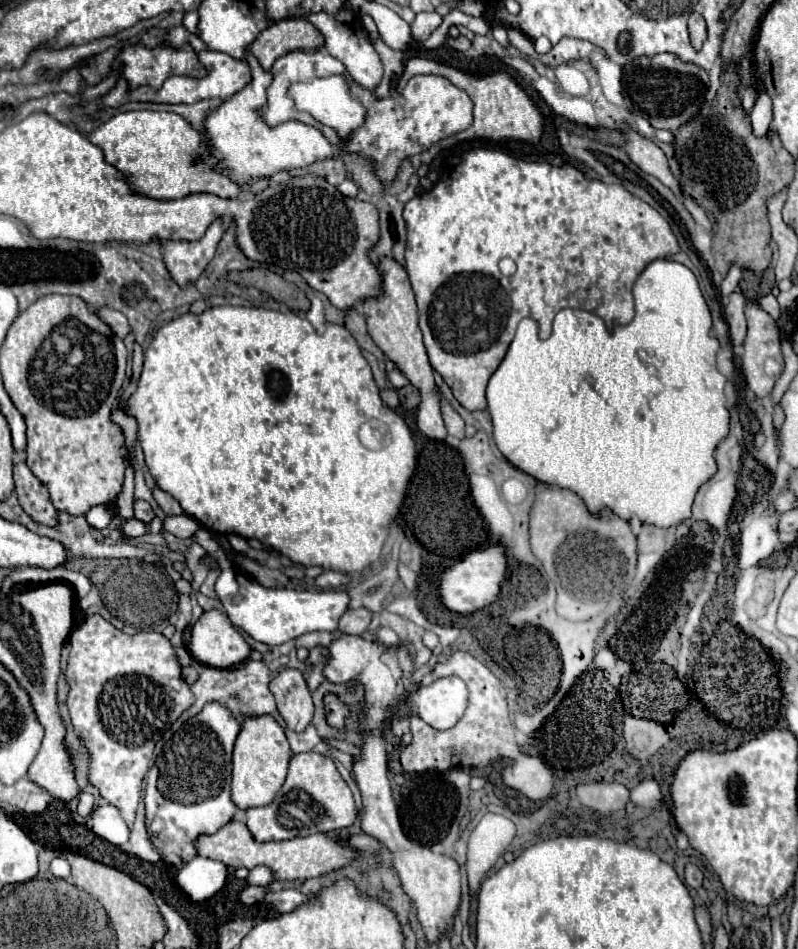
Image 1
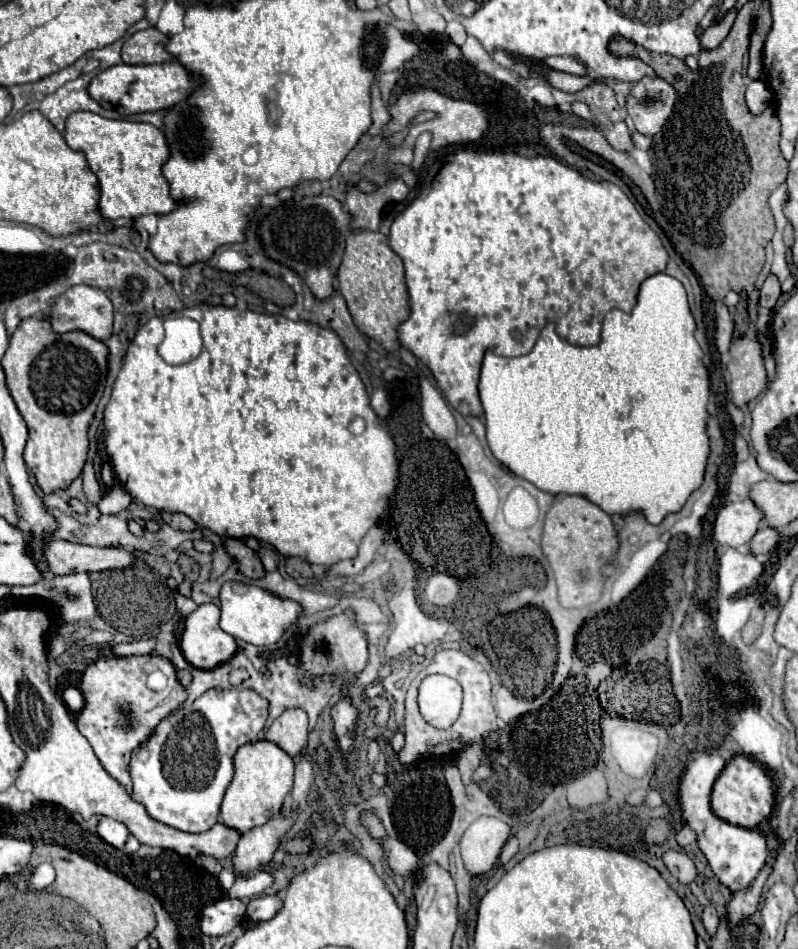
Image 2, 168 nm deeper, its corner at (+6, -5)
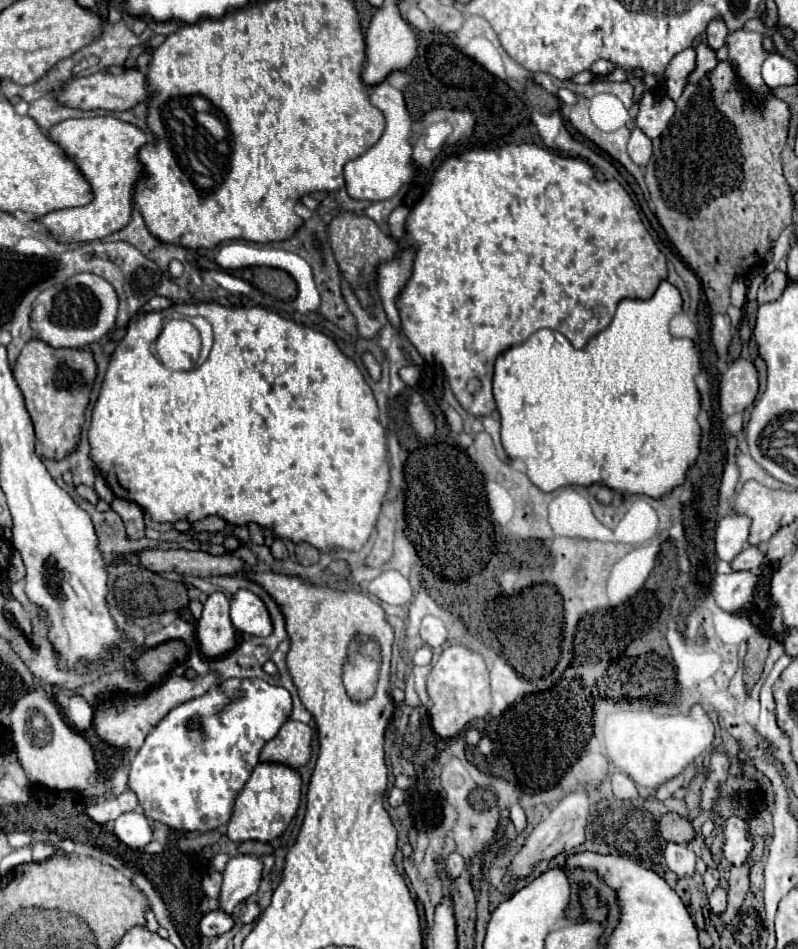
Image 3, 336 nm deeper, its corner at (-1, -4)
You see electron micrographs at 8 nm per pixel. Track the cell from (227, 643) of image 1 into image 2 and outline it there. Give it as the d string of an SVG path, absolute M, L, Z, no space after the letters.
M213 602L201 604L187 616L179 646L185 660L201 670L215 668L237 652L235 638L219 626L219 606Z

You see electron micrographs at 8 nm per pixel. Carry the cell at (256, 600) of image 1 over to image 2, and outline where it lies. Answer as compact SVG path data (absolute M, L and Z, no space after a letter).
M227 582L221 588L221 628L231 634L233 638L239 638L243 642L255 644L255 646L269 646L275 644L283 632L299 618L301 606L293 600L281 600L273 596L271 592L265 592L263 588L255 584L243 584L243 582Z

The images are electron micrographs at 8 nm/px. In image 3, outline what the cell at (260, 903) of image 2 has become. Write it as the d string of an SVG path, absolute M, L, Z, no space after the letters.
M246 901L238 911L238 919L242 923L252 923L252 921L258 919L258 915L260 915L260 905L254 903L254 901Z

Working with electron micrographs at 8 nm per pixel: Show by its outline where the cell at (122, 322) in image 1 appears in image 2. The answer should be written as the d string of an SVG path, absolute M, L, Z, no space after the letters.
M77 284L67 288L61 296L57 296L45 314L55 334L65 334L71 330L81 330L97 340L107 340L113 334L113 306L107 294L95 286Z

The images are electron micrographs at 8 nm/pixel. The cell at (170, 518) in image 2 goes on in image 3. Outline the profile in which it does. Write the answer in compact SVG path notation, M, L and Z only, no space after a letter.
M208 516L203 520L194 521L192 523L192 531L194 532L208 532L214 533L212 531L218 532L225 529L227 523L218 516Z

